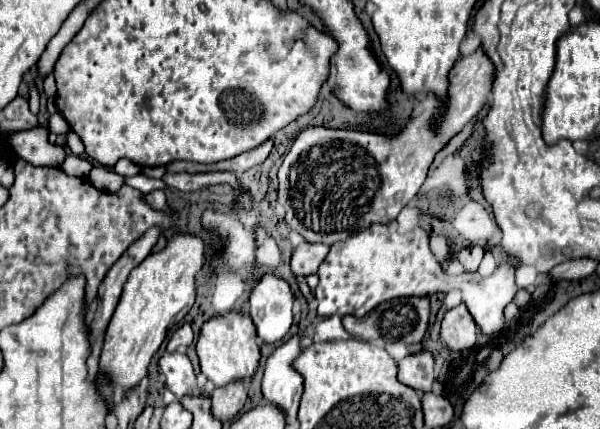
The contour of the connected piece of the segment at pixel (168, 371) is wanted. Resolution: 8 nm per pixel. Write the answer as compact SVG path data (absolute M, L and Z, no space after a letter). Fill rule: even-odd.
M164 353L160 357L160 371L166 377L166 387L178 399L182 399L186 395L194 395L194 397L210 395L210 391L206 391L206 387L198 385L192 363L184 353Z

